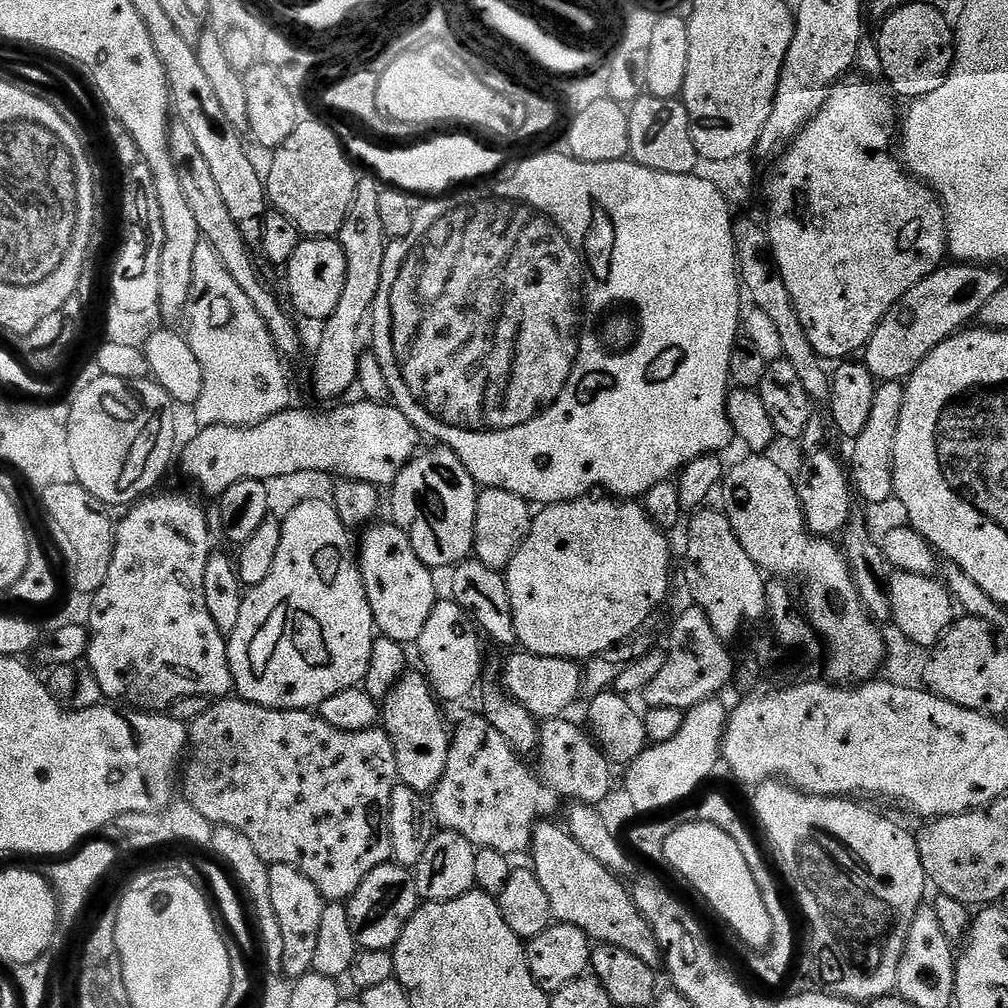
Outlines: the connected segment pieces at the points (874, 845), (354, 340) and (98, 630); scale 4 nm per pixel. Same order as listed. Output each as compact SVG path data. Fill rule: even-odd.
M779 779L767 780L755 789L752 808L768 835L768 844L776 855L779 875L788 879L808 924L816 947L820 980L828 995L843 1000L871 1002L897 991L899 963L902 962L907 935L915 916L925 903L924 891L930 885L922 870L918 842L900 824L863 808L852 798L809 796Z
M364 175L356 181L350 210L346 210L346 218L338 233L340 245L346 254L346 282L342 286L342 298L338 298L334 314L330 314L327 320L323 321L320 346L314 356L312 368L314 392L324 400L339 401L351 387L353 389L357 385L356 378L362 355L360 327L363 324L365 327L374 302L378 298L378 286L382 286L386 237L382 218L378 214L378 194L381 185L375 175Z
M149 495L135 506L129 507L124 521L115 525L116 545L110 562L110 574L106 574L106 582L91 597L88 608L88 655L86 657L87 671L102 686L105 701L117 700L117 705L127 706L132 710L143 710L149 714L160 714L171 709L182 698L207 696L209 698L224 698L233 691L232 671L228 665L228 642L225 633L214 626L214 618L210 618L210 610L206 607L206 566L209 556L213 555L214 546L207 538L207 518L205 509L195 504L188 496L156 496Z

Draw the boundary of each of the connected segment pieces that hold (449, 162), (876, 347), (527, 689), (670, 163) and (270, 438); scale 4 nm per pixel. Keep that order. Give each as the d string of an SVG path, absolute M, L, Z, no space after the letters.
M346 135L342 143L344 151L353 161L361 160L368 167L365 169L375 173L385 185L409 194L444 194L453 186L491 177L502 167L499 154L494 149L479 144L472 136L436 136L425 144L414 145L413 148L383 148L382 145L371 144L360 136Z
M952 262L947 266L937 268L934 274L930 274L922 282L915 284L896 306L888 311L886 318L882 318L882 322L876 327L874 334L862 349L862 363L868 367L870 374L875 376L877 381L907 381L915 368L943 340L949 340L951 336L955 336L957 332L965 326L971 325L979 317L982 306L986 306L986 302L990 302L990 298L994 298L994 294L998 294L998 290L1002 290L1002 286L1006 283L1006 276L1000 272L1003 271L992 266L959 262Z
M516 650L516 653L504 664L504 680L502 687L512 699L517 700L537 721L555 720L563 717L564 712L579 696L582 696L582 668L577 661L536 656L533 652Z
M641 94L630 104L627 114L630 126L628 151L635 163L666 174L691 176L697 171L698 153L683 99L668 100L651 94Z
M363 398L357 401L357 404L341 403L336 406L341 408L334 409L326 416L289 406L253 428L235 428L225 424L200 428L197 436L184 448L184 472L206 495L213 498L223 496L226 490L230 490L230 486L243 480L268 481L282 475L297 475L299 472L322 472L336 478L360 480L384 490L391 489L406 465L417 459L421 451L422 433L412 425L410 418L406 418L406 414L402 414L400 408L391 403L375 404Z

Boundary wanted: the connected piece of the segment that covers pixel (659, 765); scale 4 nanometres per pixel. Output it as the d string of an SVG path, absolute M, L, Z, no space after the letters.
M713 698L711 700L707 700L706 702L702 702L698 706L694 706L693 708L689 708L687 712L684 713L684 721L682 722L682 730L678 730L678 734L674 734L674 738L670 738L670 742L666 742L665 744L653 744L647 748L645 748L644 753L640 755L639 758L636 759L632 764L627 765L626 768L626 800L633 804L634 807L637 808L640 812L656 812L652 814L660 814L663 808L668 808L671 804L676 804L679 800L684 800L688 795L691 794L692 791L695 790L696 787L699 786L703 780L708 780L712 776L712 771L716 768L716 763L719 765L722 760L722 749L724 747L724 731L728 728L728 718L730 715L729 709L726 707L723 708L720 705L721 701L719 699Z

